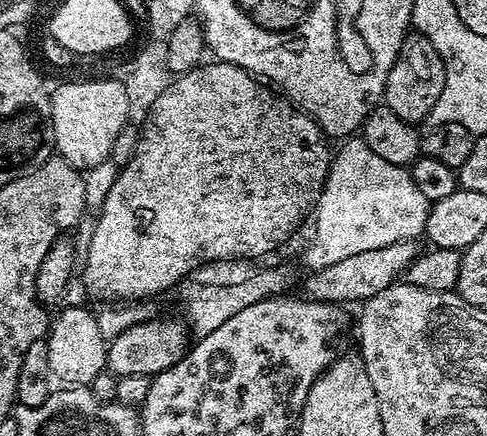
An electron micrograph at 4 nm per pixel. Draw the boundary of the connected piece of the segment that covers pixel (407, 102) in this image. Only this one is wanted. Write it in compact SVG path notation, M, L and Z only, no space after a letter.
M409 33L404 36L404 44L386 77L384 86L383 106L389 107L402 121L420 125L432 114L438 97L442 97L442 89L446 81L446 69L438 49L419 33Z

